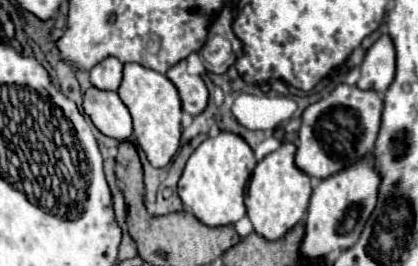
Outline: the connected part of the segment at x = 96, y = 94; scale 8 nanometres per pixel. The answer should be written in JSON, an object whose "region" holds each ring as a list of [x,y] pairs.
{"region":[[[92,86],[82,96],[82,108],[104,136],[116,138],[120,142],[132,138],[130,112],[116,92],[98,90]]]}

